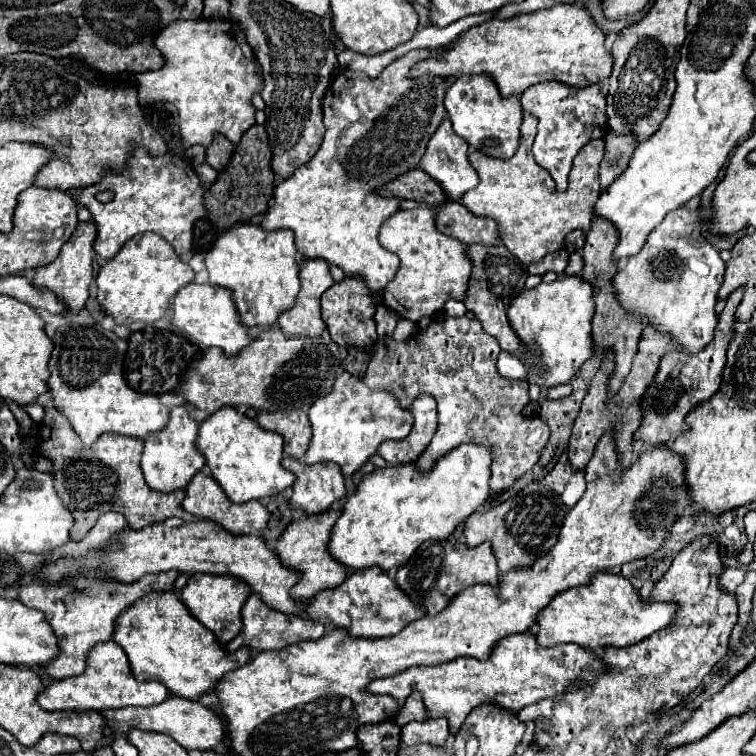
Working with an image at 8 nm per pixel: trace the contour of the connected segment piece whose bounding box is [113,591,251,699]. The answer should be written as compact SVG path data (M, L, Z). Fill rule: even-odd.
M171 591L149 593L127 609L117 621L113 641L127 653L137 681L159 681L169 687L171 695L185 699L199 699L201 695L215 691L223 675L251 661L249 647L227 653L219 639L205 625L201 625L189 613L187 605Z

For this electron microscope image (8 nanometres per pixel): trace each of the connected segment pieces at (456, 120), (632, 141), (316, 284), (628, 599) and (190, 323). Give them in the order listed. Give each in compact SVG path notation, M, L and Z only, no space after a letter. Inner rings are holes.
M461 75L447 89L445 109L457 135L461 135L473 149L497 159L509 159L519 145L519 127L523 107L519 99L503 99L495 81L489 75Z
M607 133L605 135L605 155L599 165L599 185L605 191L629 165L631 153L637 149L639 141L633 133Z
M301 259L301 289L295 305L279 315L279 327L287 337L319 337L325 331L321 317L321 295L335 283L329 263L323 259Z
M597 573L597 577L593 577L591 585L583 585L579 589L567 589L559 595L553 597L553 601L539 613L537 617L537 625L539 629L535 631L539 645L543 647L553 647L553 645L563 645L563 643L577 643L583 647L589 647L593 651L605 649L605 647L627 647L627 645L635 645L643 639L647 639L649 635L653 635L655 631L667 627L675 615L677 615L677 605L673 605L671 601L645 601L639 591L633 587L633 583L621 575L613 575L613 573Z
M191 283L185 285L173 301L173 325L191 335L193 341L203 343L207 347L221 347L227 355L235 355L239 349L243 349L243 345L249 345L253 341L251 335L251 327L241 323L237 305L233 301L233 295L229 289L219 287L219 285L211 285L211 283Z

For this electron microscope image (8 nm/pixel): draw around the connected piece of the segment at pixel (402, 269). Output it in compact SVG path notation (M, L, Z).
M429 205L399 211L383 223L379 233L379 243L401 259L395 279L383 289L383 303L409 321L441 311L449 299L463 301L469 287L471 259L467 257L467 247L455 237L443 235L435 227L435 215L435 209Z

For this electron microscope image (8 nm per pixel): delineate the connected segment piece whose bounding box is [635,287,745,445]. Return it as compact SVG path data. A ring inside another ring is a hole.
M741 287L729 295L727 305L723 307L723 311L719 315L719 329L715 329L713 341L703 351L689 355L681 349L671 349L665 353L661 367L659 367L659 373L643 397L645 419L643 419L643 425L639 427L639 431L635 433L635 439L645 439L651 445L657 445L657 443L671 445L679 433L687 431L685 415L695 405L699 405L699 401L703 401L719 391L721 373L725 367L725 355L727 355L729 343L735 337L735 313L737 313L737 307L741 303L743 291L745 289Z

